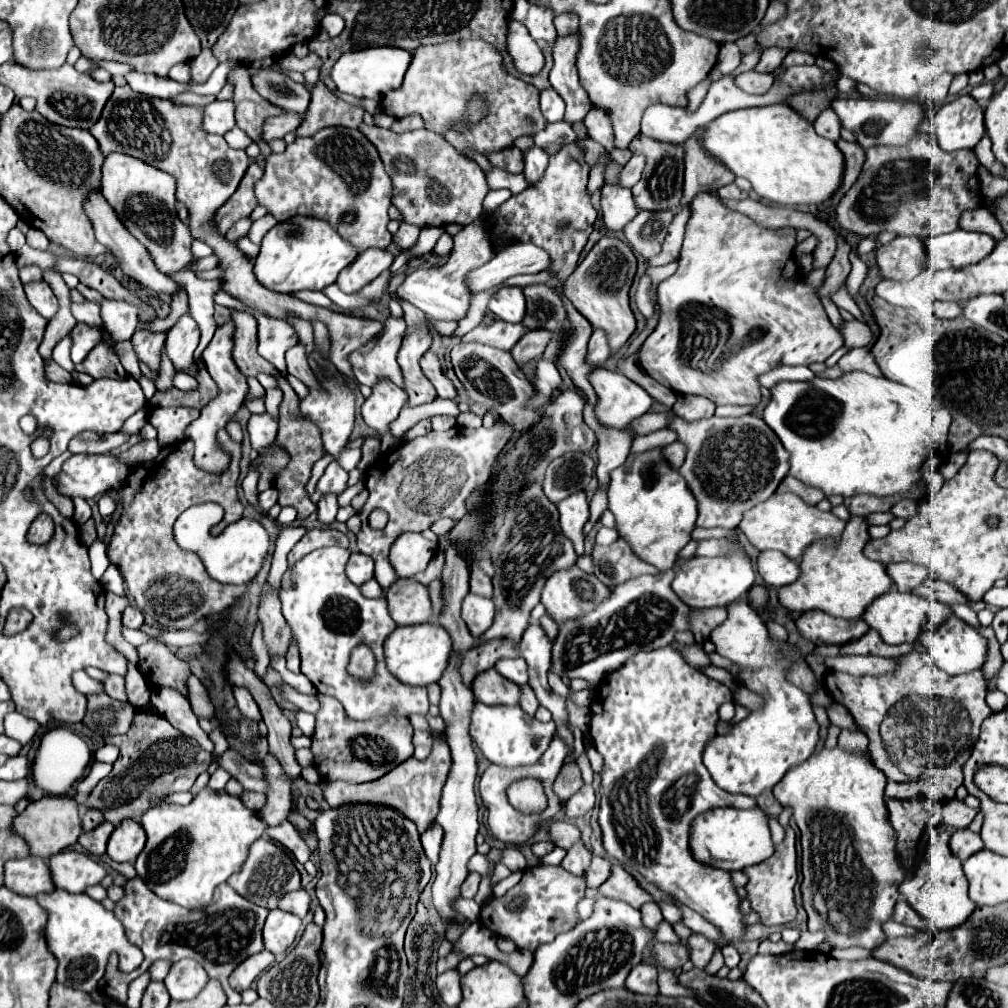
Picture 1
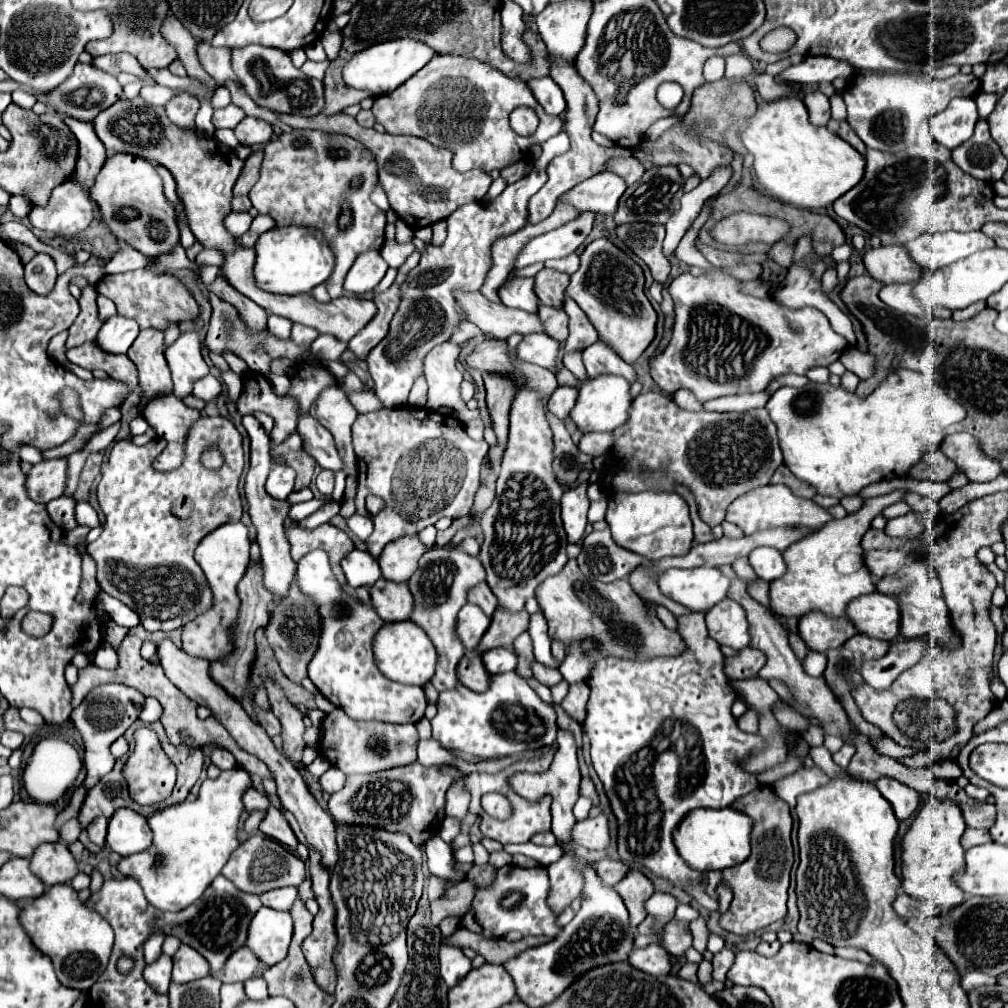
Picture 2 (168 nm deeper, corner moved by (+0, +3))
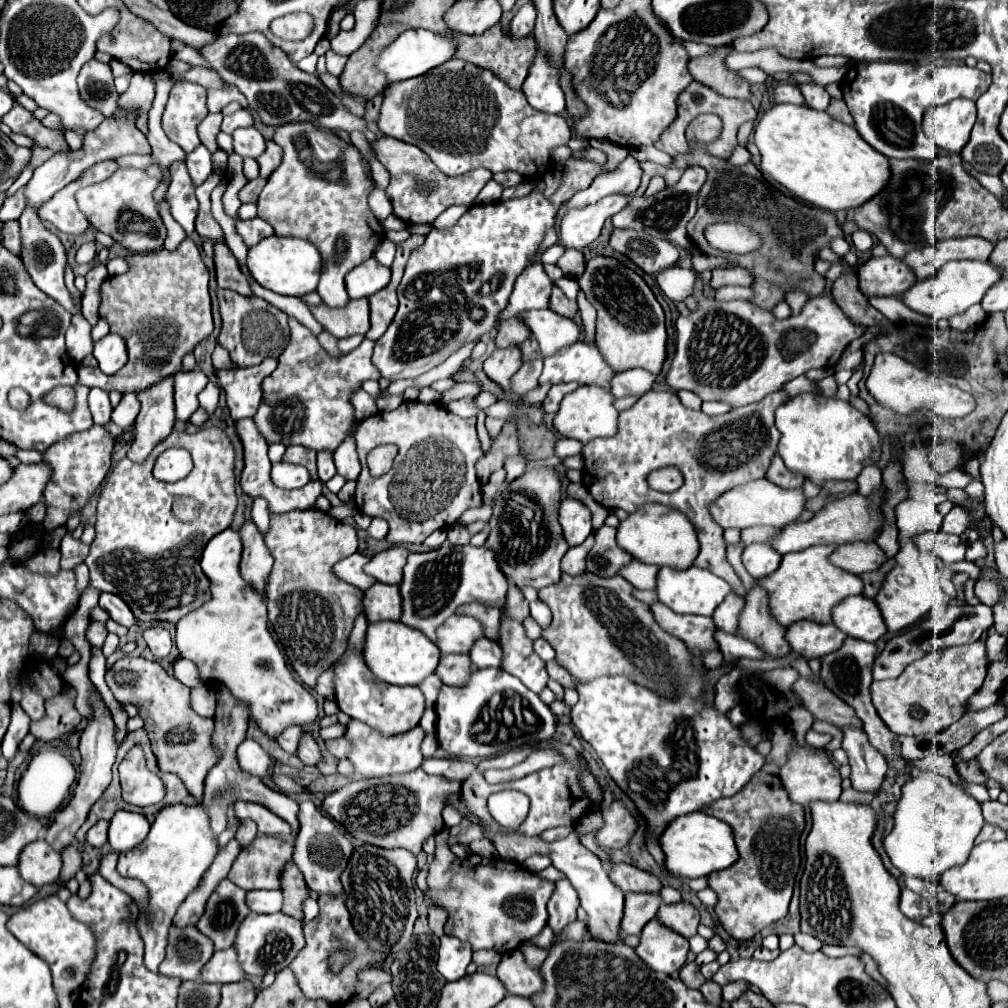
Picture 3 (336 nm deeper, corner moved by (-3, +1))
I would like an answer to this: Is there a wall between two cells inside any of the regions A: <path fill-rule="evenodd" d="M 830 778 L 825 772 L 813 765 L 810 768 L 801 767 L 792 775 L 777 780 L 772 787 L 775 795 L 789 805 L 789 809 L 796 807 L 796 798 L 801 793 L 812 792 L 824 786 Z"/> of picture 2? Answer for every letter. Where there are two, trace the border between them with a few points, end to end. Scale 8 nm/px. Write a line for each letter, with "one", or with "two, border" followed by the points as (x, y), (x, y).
A: one

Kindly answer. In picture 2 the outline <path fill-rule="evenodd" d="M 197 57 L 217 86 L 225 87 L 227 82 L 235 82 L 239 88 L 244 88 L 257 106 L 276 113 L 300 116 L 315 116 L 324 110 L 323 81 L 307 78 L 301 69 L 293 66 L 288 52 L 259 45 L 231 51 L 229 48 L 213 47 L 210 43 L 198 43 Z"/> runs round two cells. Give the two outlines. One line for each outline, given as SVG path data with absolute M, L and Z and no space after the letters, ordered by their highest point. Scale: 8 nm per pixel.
M198 43L197 57L203 70L217 86L225 87L227 82L231 81L235 82L239 88L244 88L232 70L231 49L216 48L210 43Z
M259 45L234 49L232 70L257 106L263 106L276 113L300 116L315 116L324 110L323 81L307 78L301 69L293 66L288 52Z

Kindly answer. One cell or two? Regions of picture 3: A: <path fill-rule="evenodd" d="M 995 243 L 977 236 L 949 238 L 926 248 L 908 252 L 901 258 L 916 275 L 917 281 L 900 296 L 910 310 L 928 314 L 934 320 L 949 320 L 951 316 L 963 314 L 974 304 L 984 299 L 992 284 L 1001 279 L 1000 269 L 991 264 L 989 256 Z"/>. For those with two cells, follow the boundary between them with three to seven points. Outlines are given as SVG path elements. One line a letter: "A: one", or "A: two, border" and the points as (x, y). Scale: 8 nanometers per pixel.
A: two, border (988, 259), (949, 260), (930, 276), (917, 281)

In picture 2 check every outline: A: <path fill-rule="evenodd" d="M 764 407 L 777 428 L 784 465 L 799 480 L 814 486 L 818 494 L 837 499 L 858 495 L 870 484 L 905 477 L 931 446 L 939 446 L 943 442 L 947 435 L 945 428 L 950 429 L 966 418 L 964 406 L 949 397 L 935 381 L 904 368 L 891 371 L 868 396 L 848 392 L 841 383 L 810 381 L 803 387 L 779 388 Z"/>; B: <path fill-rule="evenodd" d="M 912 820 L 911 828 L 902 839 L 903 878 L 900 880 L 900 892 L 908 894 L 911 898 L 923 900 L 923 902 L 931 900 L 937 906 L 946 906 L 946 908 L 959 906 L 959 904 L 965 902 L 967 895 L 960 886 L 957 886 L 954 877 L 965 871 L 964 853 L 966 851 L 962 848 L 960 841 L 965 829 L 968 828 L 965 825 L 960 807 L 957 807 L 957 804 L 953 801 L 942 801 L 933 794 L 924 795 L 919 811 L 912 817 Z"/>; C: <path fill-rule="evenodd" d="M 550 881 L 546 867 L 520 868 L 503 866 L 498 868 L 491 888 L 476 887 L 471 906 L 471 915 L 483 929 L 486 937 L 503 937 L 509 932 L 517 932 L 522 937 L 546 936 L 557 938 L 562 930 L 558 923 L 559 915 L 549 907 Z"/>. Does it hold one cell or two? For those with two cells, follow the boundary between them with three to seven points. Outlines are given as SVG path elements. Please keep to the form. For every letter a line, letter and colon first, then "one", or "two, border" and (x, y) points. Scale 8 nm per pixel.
A: one
B: one
C: one

